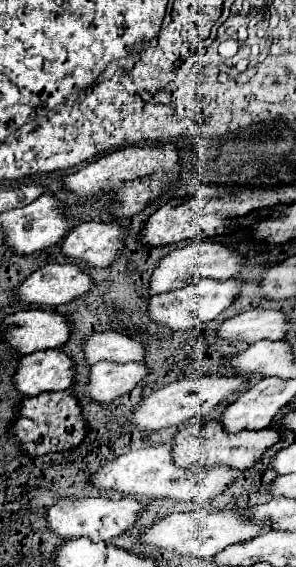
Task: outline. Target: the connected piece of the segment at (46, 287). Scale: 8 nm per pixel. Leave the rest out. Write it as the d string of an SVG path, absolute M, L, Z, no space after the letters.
M51 264L35 270L21 286L17 296L25 304L59 306L95 288L95 280L79 264Z

